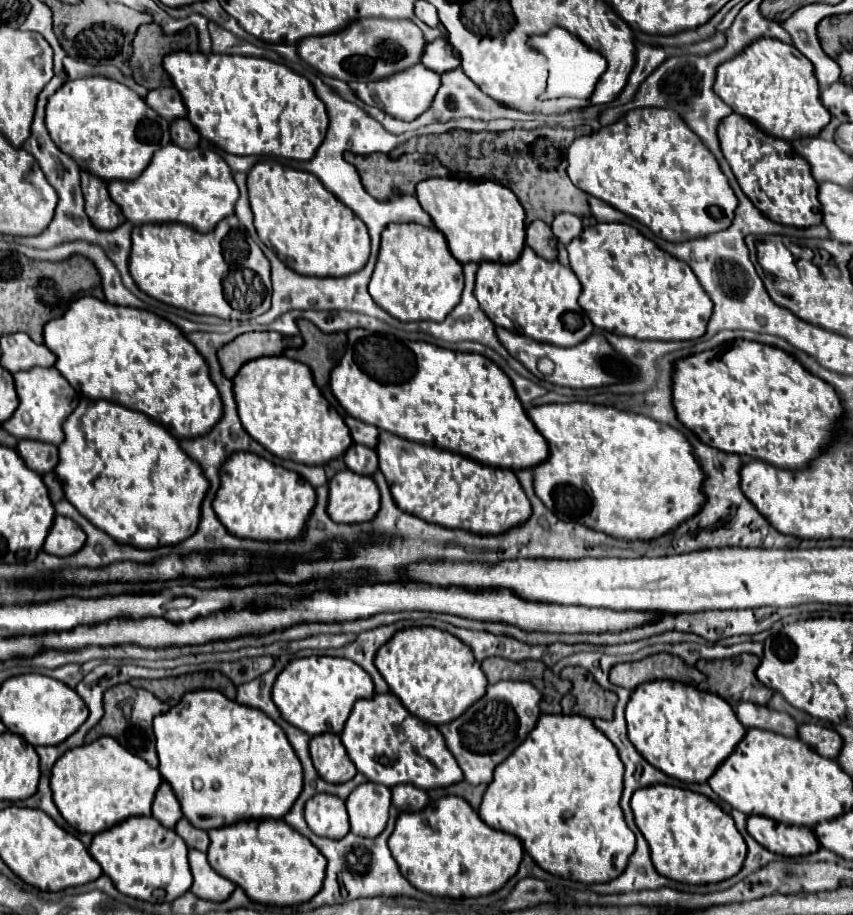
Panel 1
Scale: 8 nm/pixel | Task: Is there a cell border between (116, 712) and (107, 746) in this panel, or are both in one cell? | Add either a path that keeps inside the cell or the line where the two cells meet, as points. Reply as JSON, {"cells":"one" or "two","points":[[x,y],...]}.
{"cells":"two","points":[[85,743],[89,744],[98,738],[111,736],[127,751],[130,751],[133,755],[138,755],[151,767],[158,768]]}

